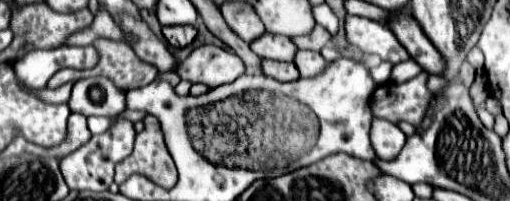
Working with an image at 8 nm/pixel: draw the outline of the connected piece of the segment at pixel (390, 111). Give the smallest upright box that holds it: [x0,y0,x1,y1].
[369,71,435,127]

